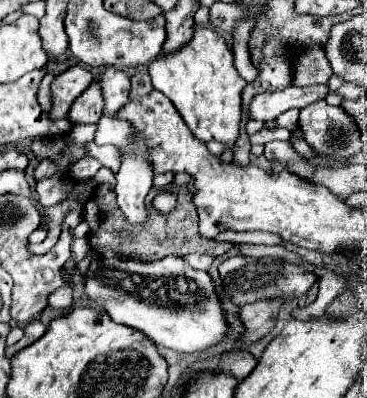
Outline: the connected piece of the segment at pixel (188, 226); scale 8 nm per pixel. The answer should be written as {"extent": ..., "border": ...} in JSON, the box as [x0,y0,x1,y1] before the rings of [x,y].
{"extent":[82,184,234,262],"border":[[[100,184],[92,198],[86,202],[84,212],[82,212],[82,220],[88,222],[90,230],[88,230],[88,244],[94,252],[98,252],[100,256],[106,256],[108,252],[116,254],[118,258],[126,258],[126,260],[140,260],[140,262],[152,262],[152,260],[160,260],[168,254],[176,254],[176,256],[188,256],[188,254],[210,254],[214,258],[228,254],[234,244],[232,242],[218,242],[218,240],[208,240],[202,238],[198,232],[198,212],[192,204],[192,192],[186,186],[168,186],[168,192],[176,192],[178,194],[178,208],[174,212],[170,212],[168,216],[160,216],[154,212],[152,208],[152,198],[160,192],[160,188],[152,188],[148,198],[146,198],[146,208],[148,208],[148,220],[144,224],[144,238],[138,238],[136,230],[138,226],[126,224],[126,218],[122,216],[122,210],[116,204],[116,196],[114,190],[108,184]]]}

